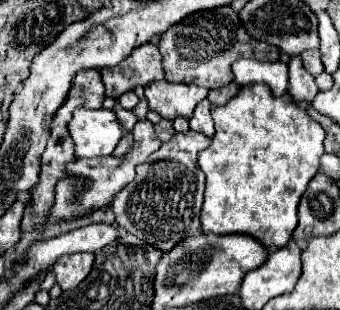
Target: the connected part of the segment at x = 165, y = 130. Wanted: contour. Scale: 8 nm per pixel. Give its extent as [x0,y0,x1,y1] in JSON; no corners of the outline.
[155,120,175,142]

